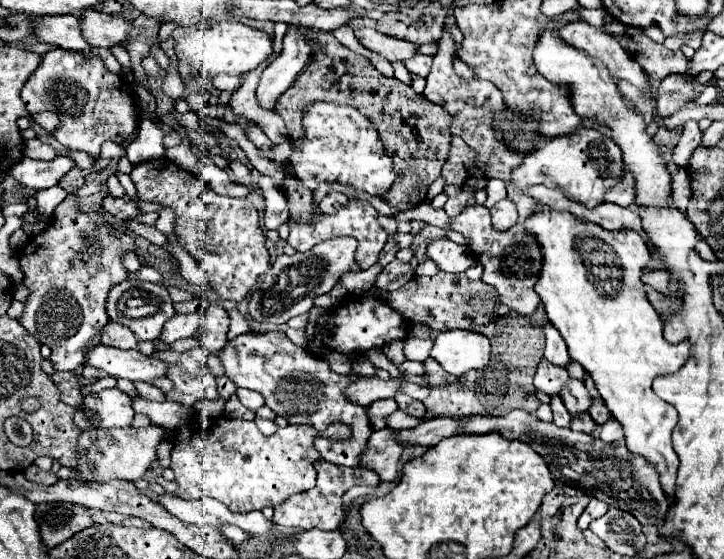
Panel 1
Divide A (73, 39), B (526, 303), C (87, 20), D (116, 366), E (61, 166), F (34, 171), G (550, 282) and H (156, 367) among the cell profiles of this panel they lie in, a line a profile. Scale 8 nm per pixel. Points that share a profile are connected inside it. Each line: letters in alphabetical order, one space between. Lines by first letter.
A
B
C
D H
E F
G

